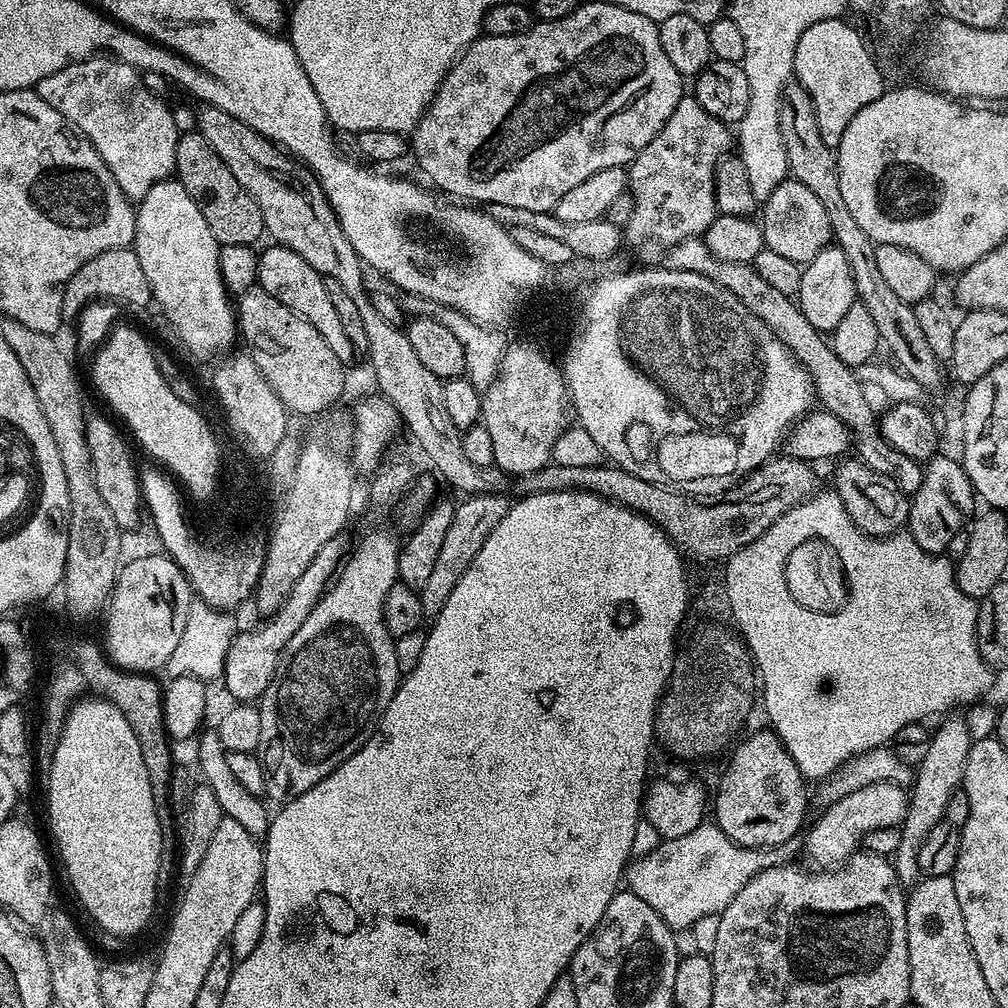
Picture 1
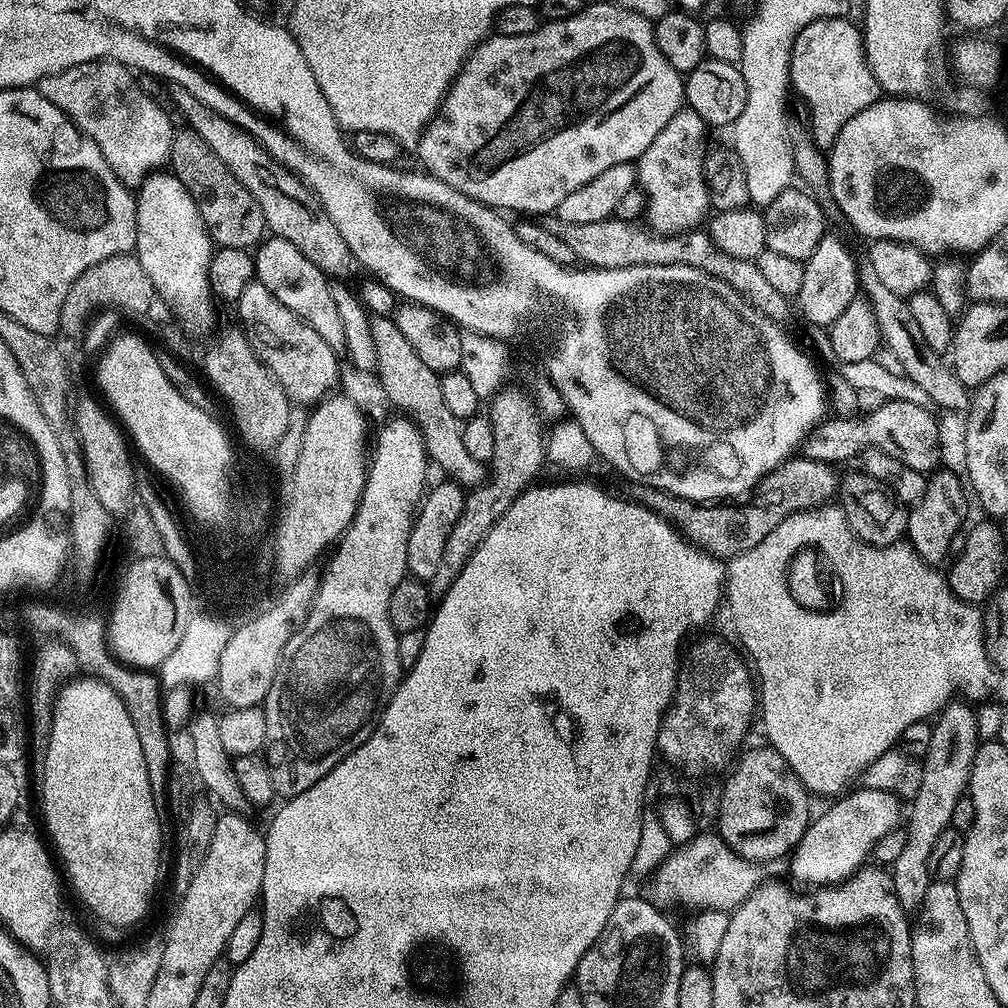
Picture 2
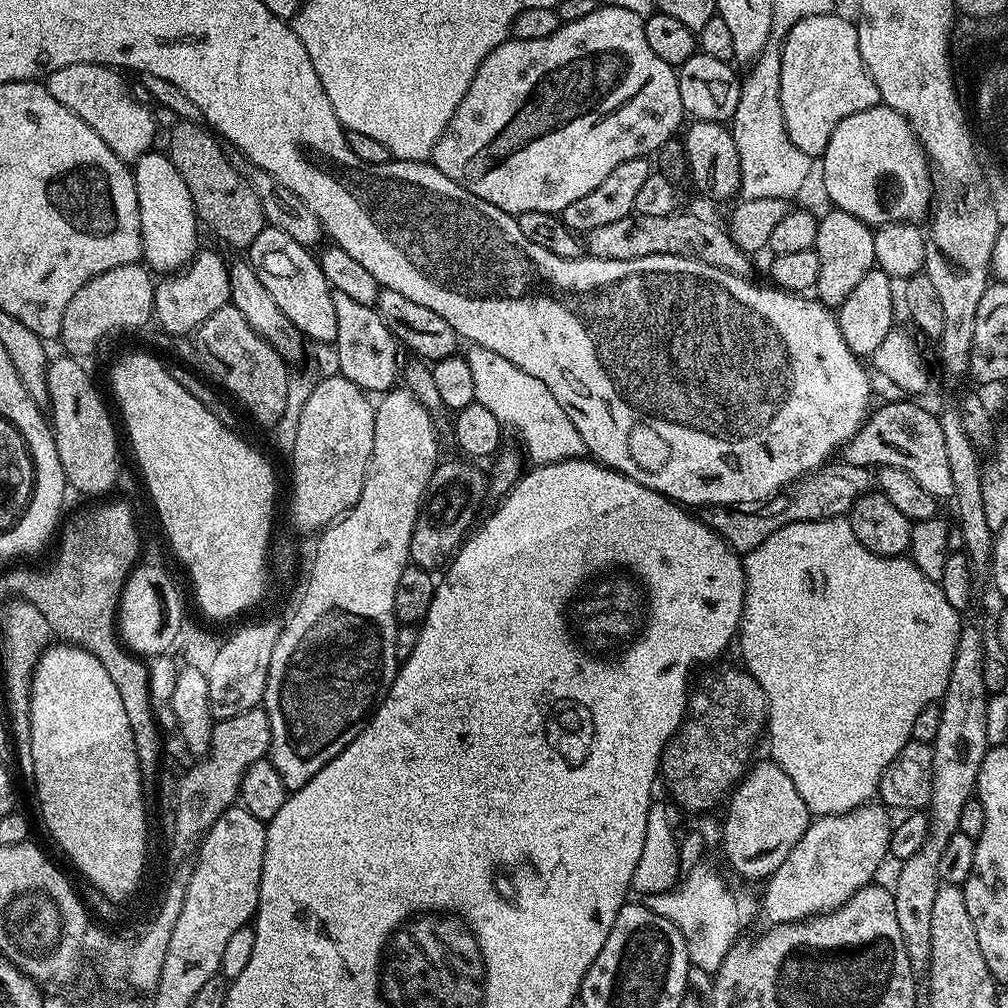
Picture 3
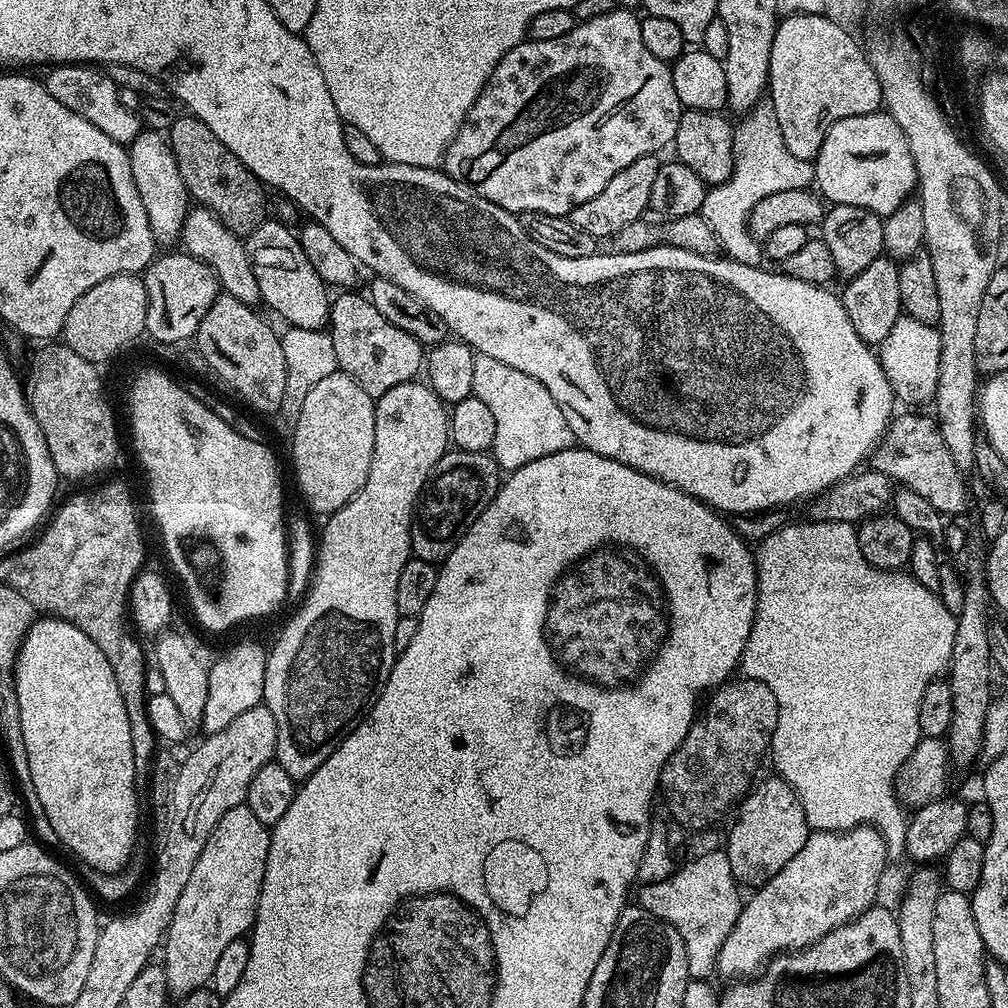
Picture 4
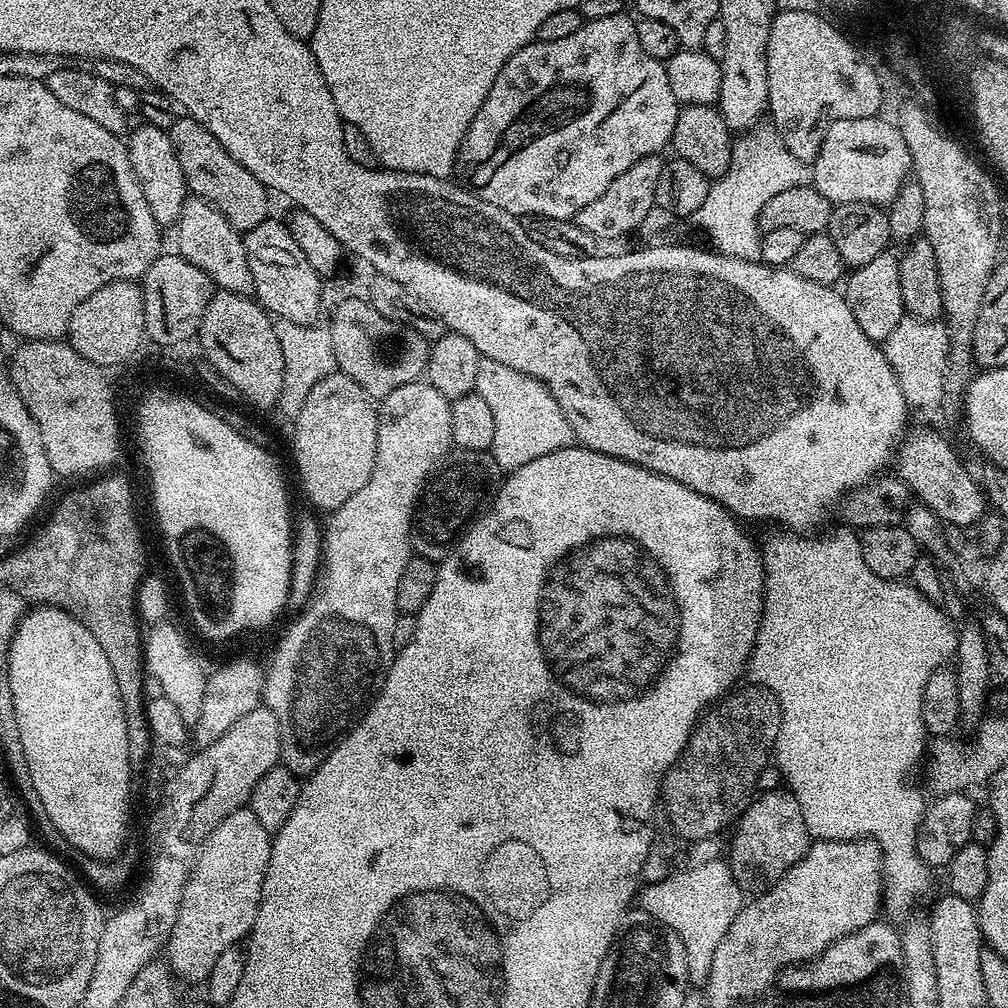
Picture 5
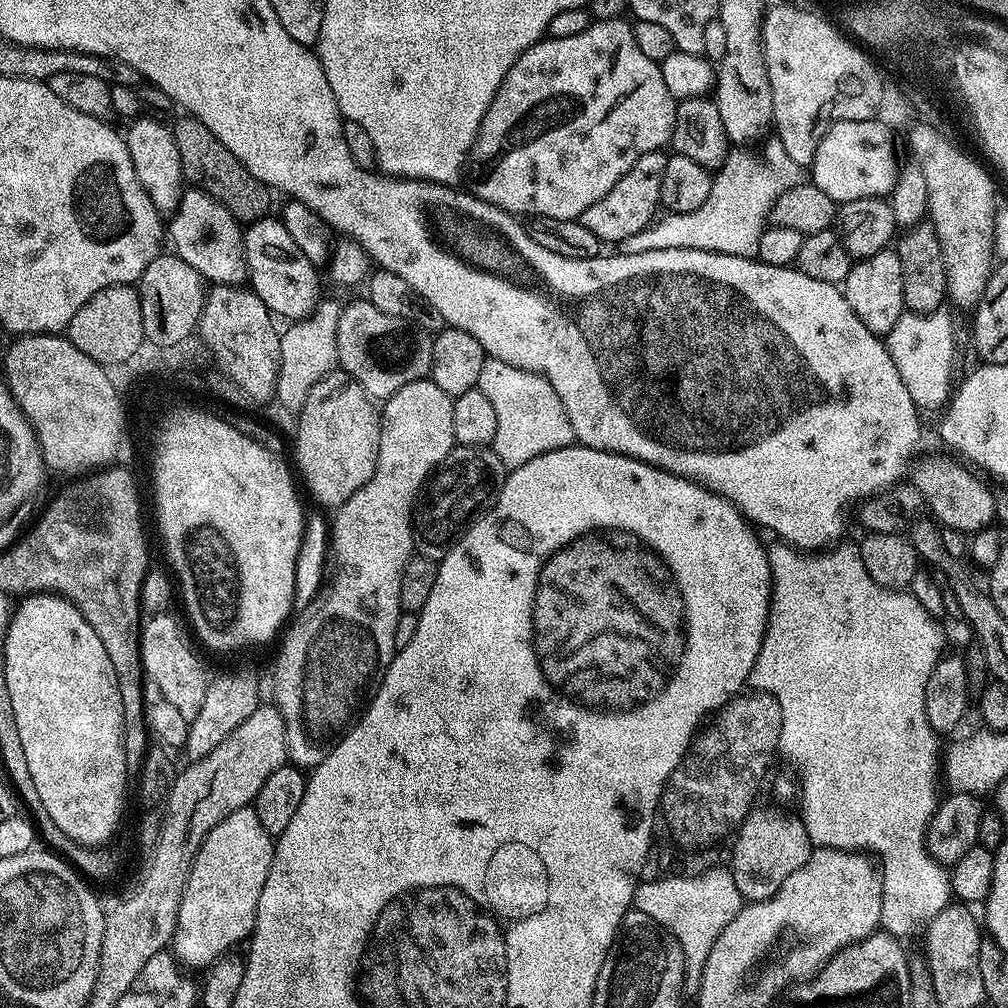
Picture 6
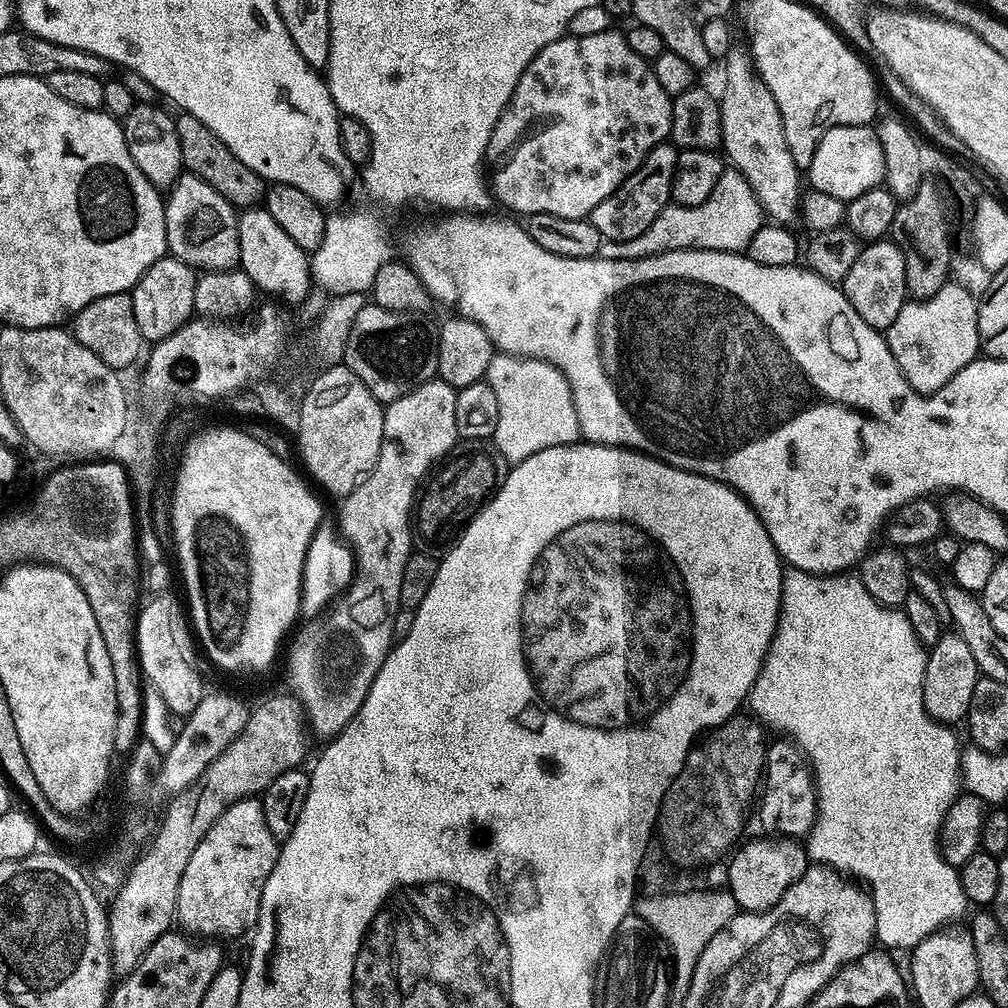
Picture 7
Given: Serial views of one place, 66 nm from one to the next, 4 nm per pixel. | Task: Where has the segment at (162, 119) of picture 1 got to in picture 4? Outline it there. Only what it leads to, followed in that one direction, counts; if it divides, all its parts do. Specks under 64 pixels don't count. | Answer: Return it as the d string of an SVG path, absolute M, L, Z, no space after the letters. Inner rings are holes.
M61 64L53 67L48 77L43 77L42 83L62 106L74 110L74 114L82 114L86 122L94 122L102 134L114 138L114 142L128 146L142 131L142 121L137 113L126 110L120 97L120 89L107 71L86 64Z

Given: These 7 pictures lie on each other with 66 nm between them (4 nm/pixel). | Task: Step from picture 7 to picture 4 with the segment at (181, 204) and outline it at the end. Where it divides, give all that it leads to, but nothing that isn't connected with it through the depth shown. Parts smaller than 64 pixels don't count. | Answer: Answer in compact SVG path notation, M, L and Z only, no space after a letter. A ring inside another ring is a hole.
M199 206L189 207L188 217L184 220L179 239L184 240L183 251L206 262L216 271L216 279L227 295L238 298L238 302L243 304L256 306L261 303L258 282L254 278L245 241L230 230L226 230L226 226L222 226L222 222L214 213Z

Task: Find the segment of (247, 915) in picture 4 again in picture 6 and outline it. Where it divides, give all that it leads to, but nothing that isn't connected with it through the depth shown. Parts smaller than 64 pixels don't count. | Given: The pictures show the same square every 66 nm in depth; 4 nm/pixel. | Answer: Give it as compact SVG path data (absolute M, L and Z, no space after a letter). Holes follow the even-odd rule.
M252 806L234 810L234 814L222 818L222 822L218 822L218 826L206 834L184 887L176 932L170 945L176 959L183 965L189 969L207 969L229 950L235 949L232 948L235 944L243 945L251 937L256 925L258 898L262 894L262 886L266 886L266 874L270 874L273 847L274 837L268 833L266 826L262 826L262 822L258 822L258 814Z

